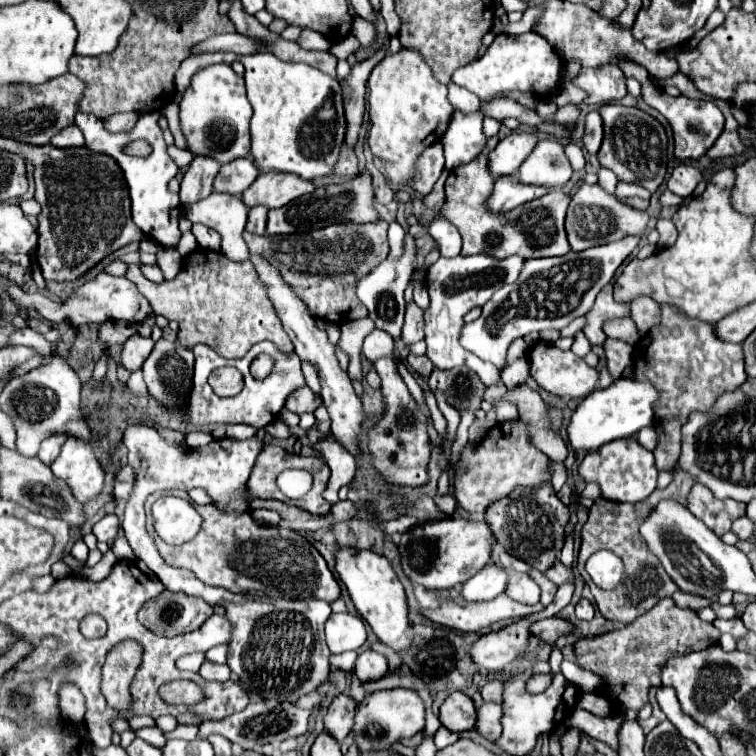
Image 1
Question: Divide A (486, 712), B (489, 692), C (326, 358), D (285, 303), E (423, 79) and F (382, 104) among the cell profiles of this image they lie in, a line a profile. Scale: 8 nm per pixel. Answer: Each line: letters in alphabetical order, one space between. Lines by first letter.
A
B
C D
E F

